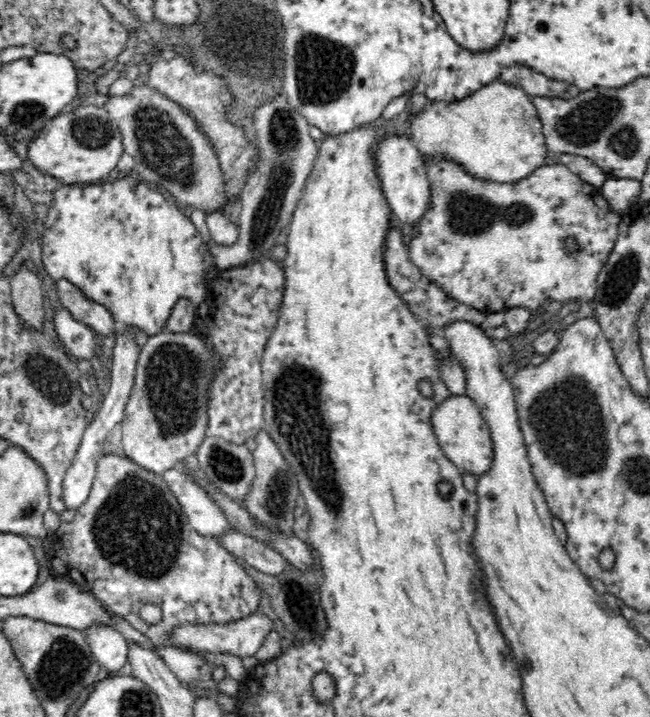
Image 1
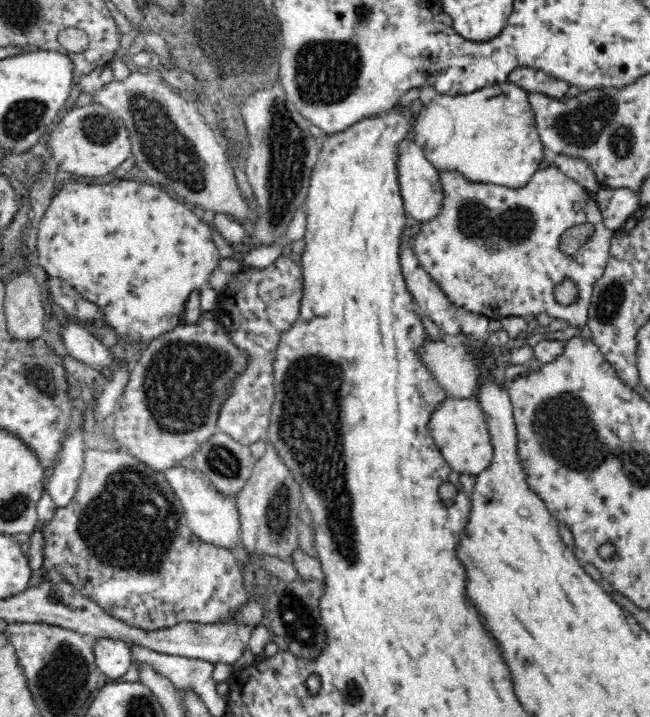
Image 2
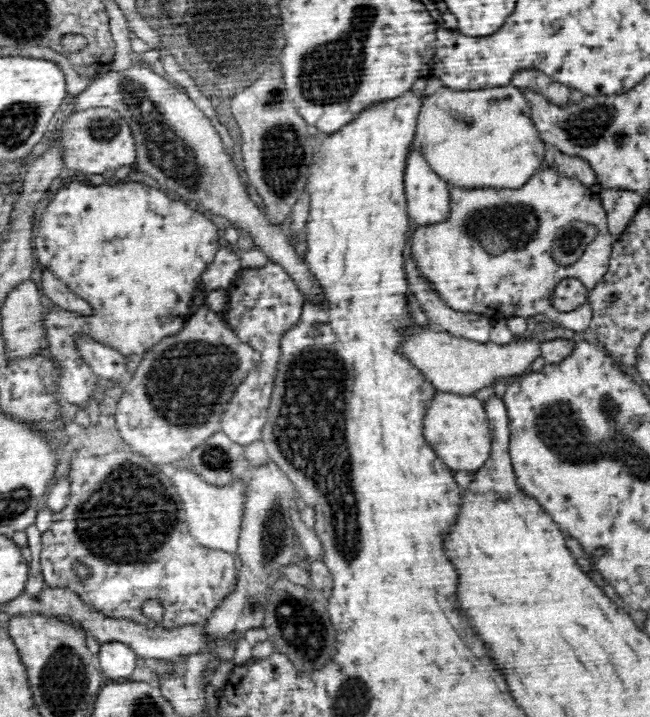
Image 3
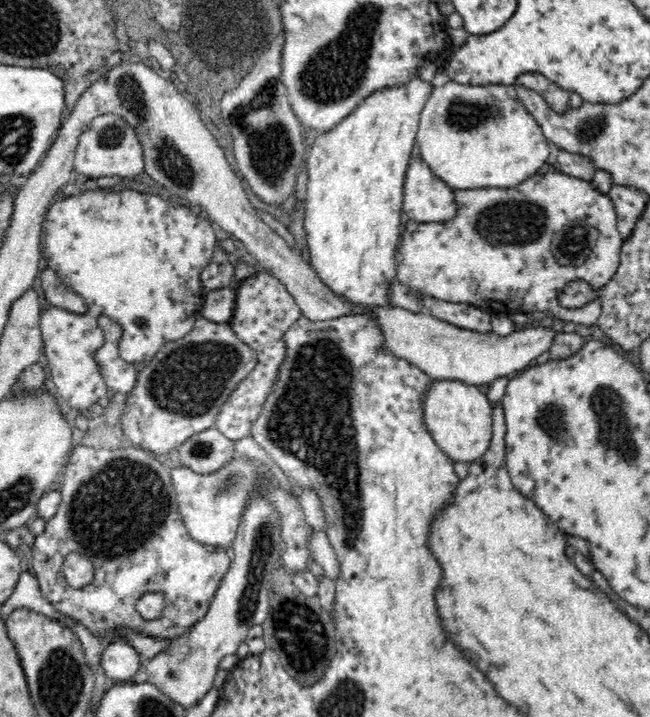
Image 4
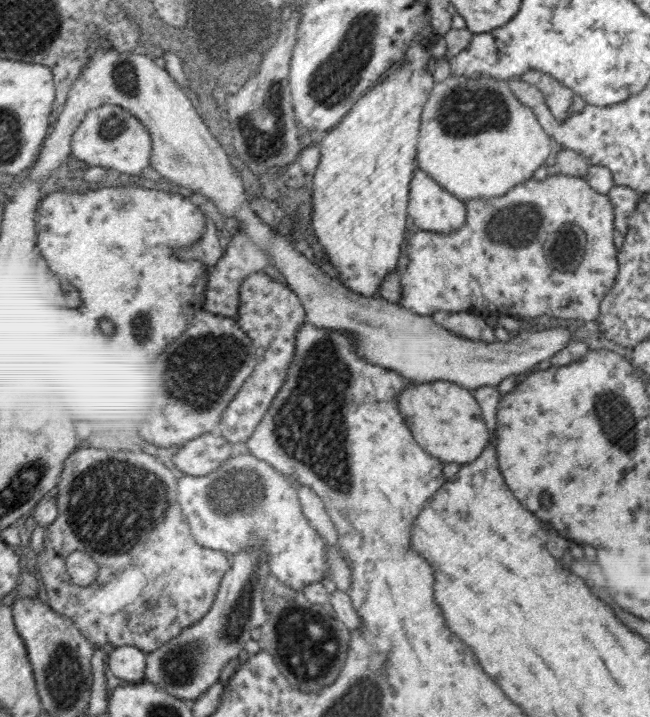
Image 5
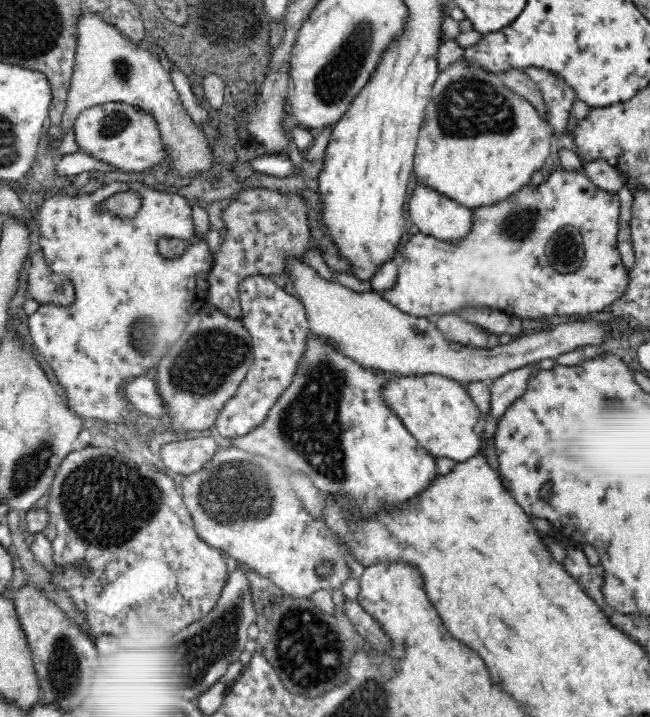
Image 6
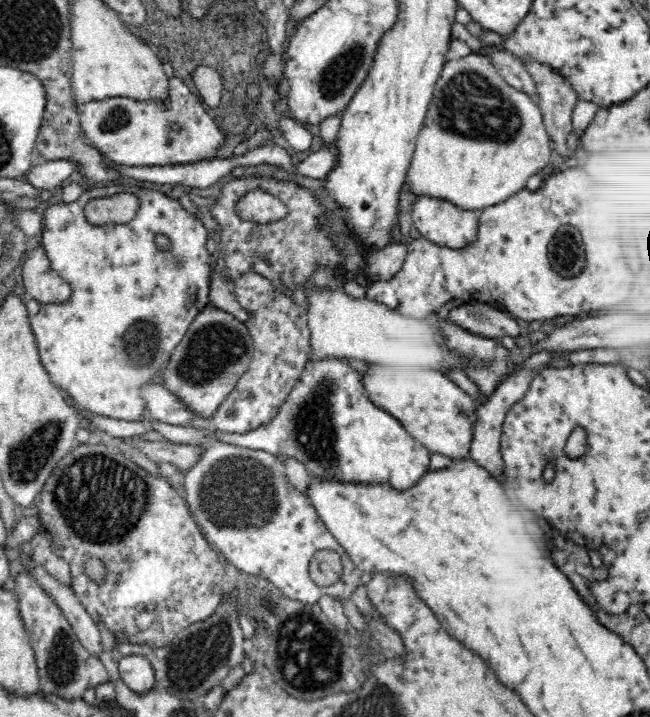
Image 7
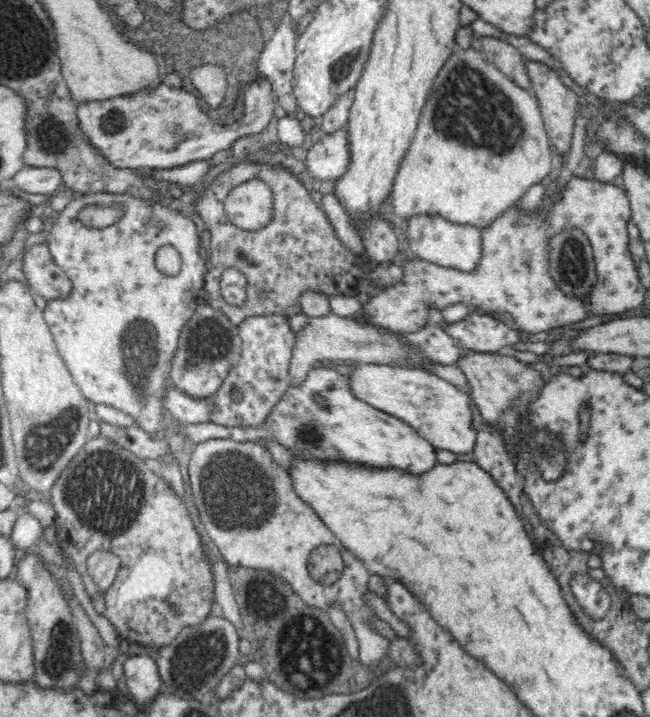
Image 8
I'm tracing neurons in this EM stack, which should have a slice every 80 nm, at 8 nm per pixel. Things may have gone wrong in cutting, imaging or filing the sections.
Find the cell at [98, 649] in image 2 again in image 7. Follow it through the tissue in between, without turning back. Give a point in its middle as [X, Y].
[136, 672]

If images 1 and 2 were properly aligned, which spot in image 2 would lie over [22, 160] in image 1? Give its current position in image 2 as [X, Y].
[26, 156]

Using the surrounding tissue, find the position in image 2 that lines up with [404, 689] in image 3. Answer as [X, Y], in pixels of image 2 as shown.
[404, 689]

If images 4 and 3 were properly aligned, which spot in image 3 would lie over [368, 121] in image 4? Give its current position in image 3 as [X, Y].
[368, 123]

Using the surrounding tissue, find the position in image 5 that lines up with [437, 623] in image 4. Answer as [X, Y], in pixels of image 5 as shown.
[449, 622]

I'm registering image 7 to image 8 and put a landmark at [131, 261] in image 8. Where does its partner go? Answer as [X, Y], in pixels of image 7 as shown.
[134, 262]

